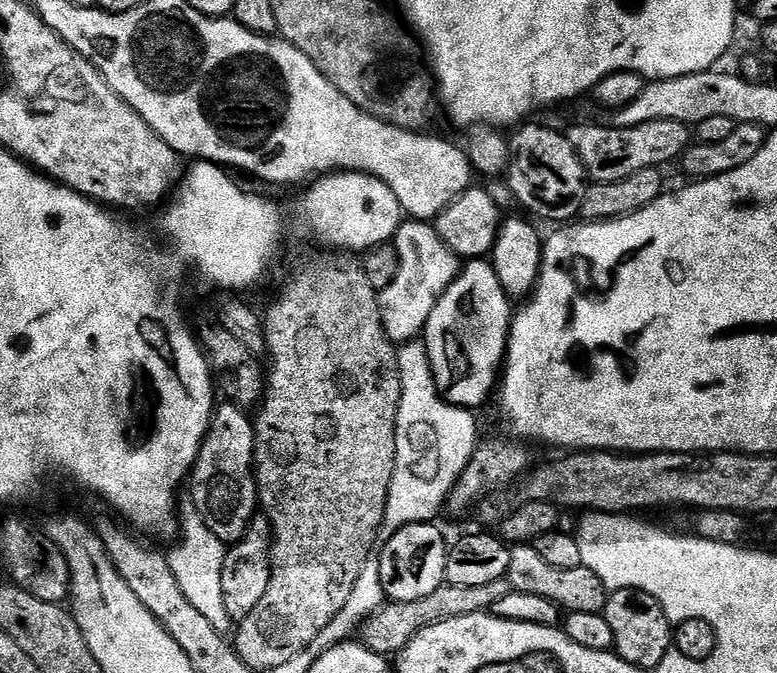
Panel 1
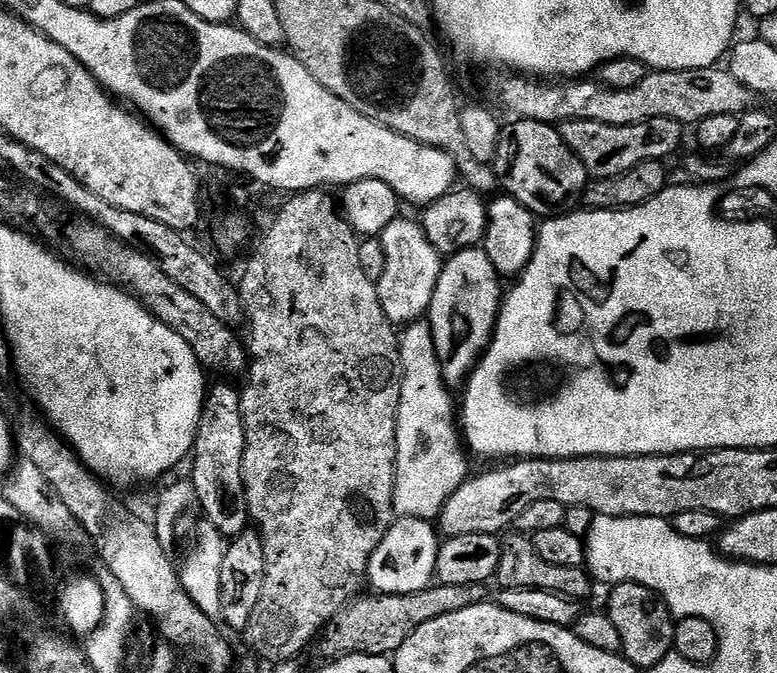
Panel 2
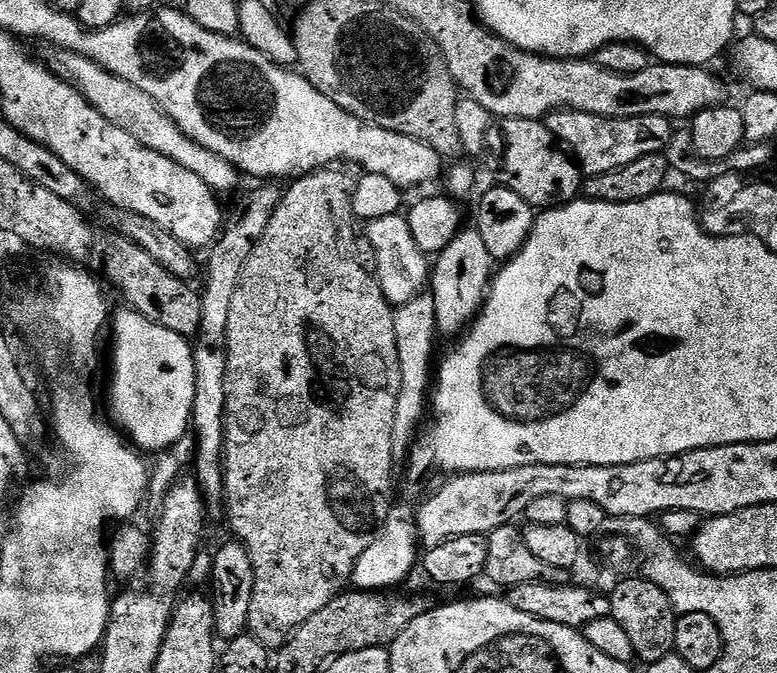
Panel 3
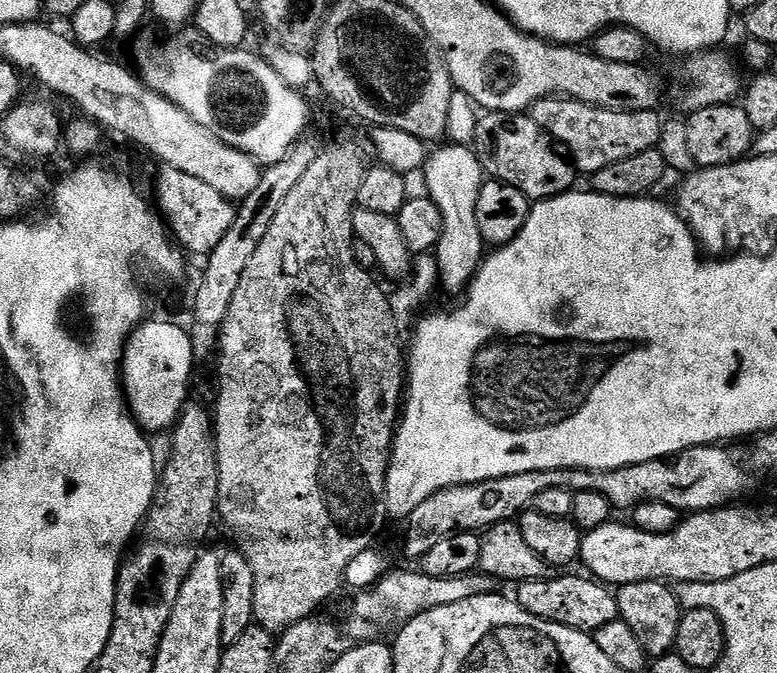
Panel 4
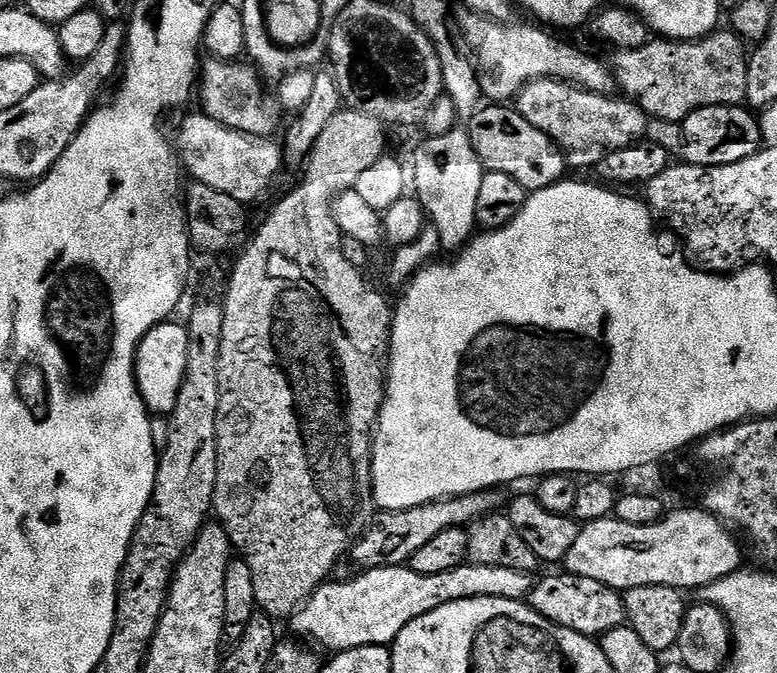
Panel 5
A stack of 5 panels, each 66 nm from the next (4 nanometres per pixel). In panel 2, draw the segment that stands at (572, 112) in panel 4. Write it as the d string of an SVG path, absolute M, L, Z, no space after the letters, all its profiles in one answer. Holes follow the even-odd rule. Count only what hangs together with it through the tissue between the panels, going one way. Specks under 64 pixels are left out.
M650 118L641 124L630 126L606 126L606 122L565 120L562 125L564 141L570 150L586 166L589 177L614 178L614 174L626 174L647 160L667 161L680 148L684 140L685 125L670 118Z

